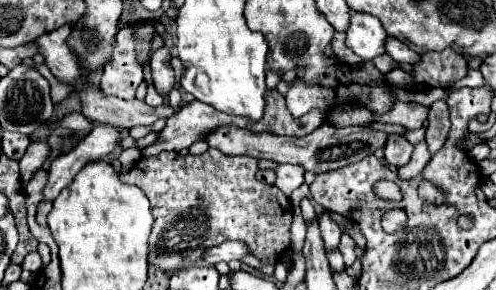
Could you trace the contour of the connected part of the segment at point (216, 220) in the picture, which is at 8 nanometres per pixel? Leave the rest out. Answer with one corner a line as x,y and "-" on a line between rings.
211,147
203,155
167,151
151,161
137,161
121,181
137,185
151,201
155,223
149,237
149,263
185,269
201,259
203,249
231,239
245,243
263,263
275,265
291,245
291,203
275,185
257,181
257,171
255,159
231,157

